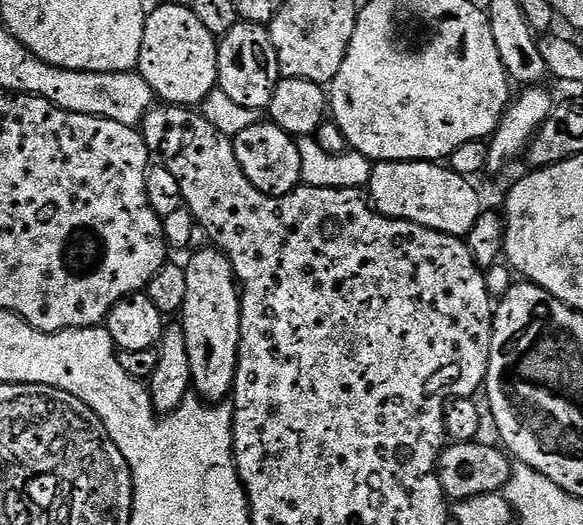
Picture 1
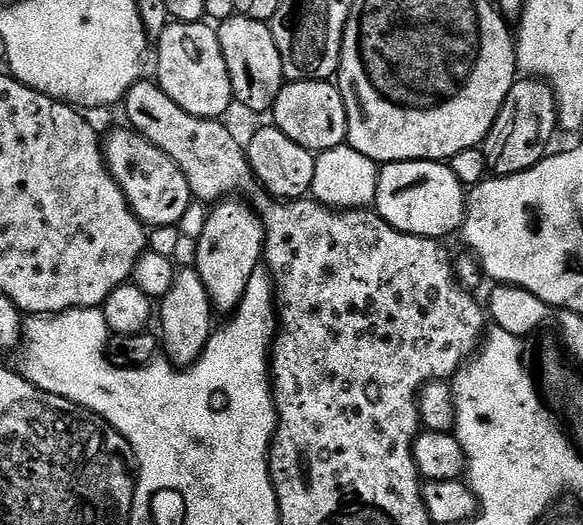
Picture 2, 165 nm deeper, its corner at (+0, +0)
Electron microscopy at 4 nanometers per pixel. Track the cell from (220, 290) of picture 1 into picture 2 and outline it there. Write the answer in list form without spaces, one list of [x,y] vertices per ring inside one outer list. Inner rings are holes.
[[[225,198],[207,213],[203,228],[196,240],[196,273],[202,278],[202,286],[206,286],[206,294],[210,294],[212,307],[217,313],[231,314],[240,306],[240,299],[250,278],[261,267],[264,255],[264,228],[255,211],[243,199]]]

